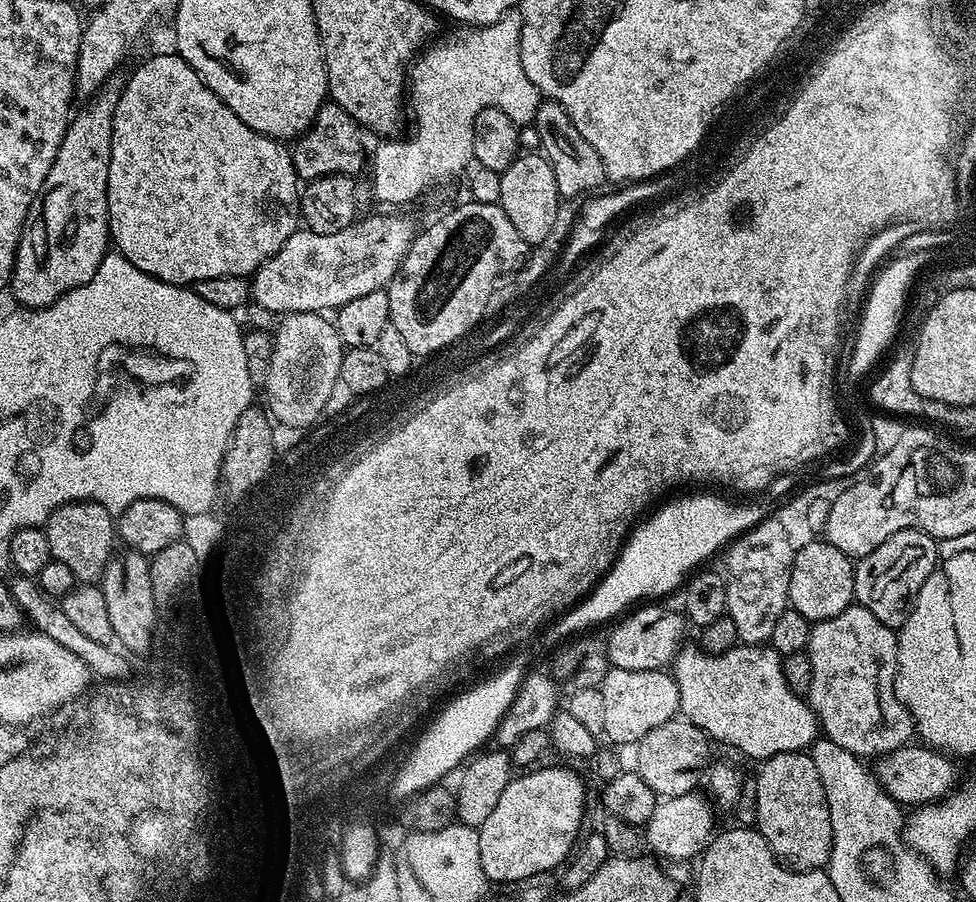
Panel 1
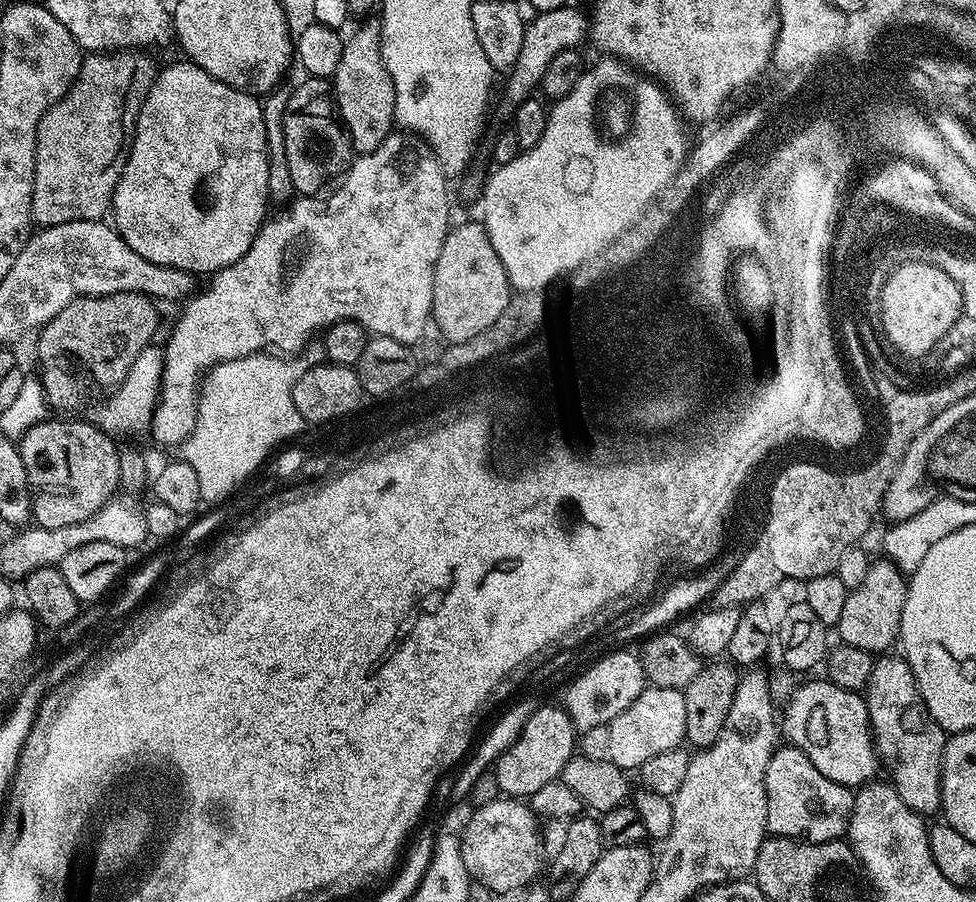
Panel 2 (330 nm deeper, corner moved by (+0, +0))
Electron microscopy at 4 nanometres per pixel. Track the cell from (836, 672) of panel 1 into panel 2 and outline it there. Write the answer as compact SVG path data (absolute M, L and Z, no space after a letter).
M885 655L873 663L868 686L863 693L872 727L872 742L876 745L876 754L880 757L886 772L888 768L887 779L895 788L898 798L902 798L902 802L906 802L910 810L914 810L922 817L931 818L940 812L940 775L946 734L942 726L938 726L938 722L934 722L934 718L926 710L924 699L920 696L916 679L907 660L899 655L896 655L897 657L892 655Z

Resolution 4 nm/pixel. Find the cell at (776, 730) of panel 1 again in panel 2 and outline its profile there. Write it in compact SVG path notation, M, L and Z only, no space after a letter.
M827 678L812 680L804 684L788 700L788 705L782 708L782 736L791 747L802 750L814 767L826 774L830 782L845 784L847 788L856 790L877 779L876 771L881 771L882 761L876 754L876 745L872 742L872 727L868 717L868 707L863 695L858 692L847 692Z

